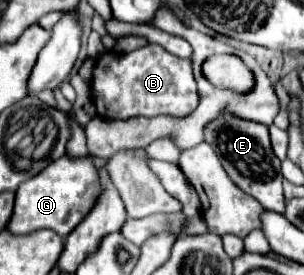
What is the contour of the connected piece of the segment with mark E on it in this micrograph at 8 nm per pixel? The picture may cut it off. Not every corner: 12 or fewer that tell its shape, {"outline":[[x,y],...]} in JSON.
{"outline":[[221,113],[205,125],[225,173],[283,213],[267,125]]}

